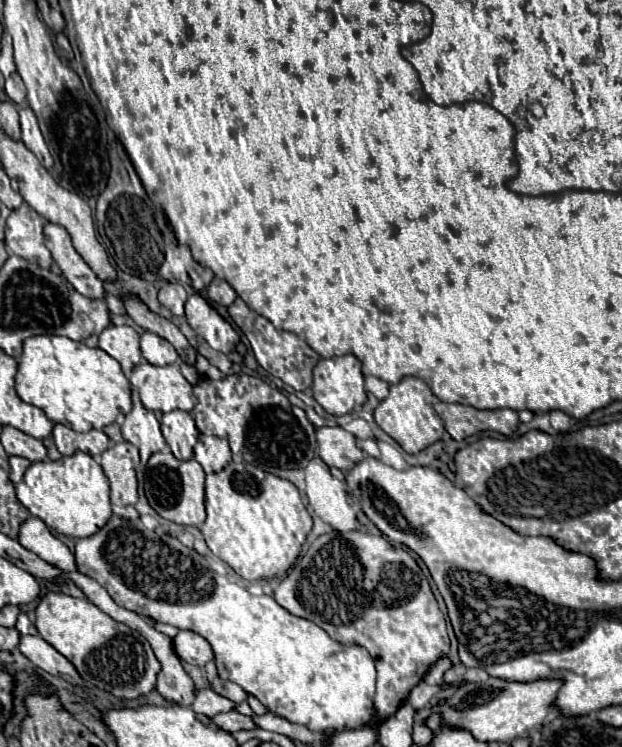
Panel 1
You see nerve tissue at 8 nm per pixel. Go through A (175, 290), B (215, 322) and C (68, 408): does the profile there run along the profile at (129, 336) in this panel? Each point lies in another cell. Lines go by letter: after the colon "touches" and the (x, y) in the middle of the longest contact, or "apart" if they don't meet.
A: apart
B: apart
C: touches (115, 360)

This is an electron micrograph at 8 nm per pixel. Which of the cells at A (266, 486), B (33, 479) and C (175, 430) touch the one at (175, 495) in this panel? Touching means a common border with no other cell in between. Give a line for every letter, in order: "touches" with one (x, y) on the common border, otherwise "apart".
A: touches (205, 500)
B: apart
C: touches (178, 458)

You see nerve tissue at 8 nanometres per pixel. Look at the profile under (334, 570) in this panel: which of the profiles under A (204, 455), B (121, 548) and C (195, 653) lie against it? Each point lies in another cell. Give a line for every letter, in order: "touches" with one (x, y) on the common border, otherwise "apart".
A: apart
B: touches (339, 642)
C: apart

